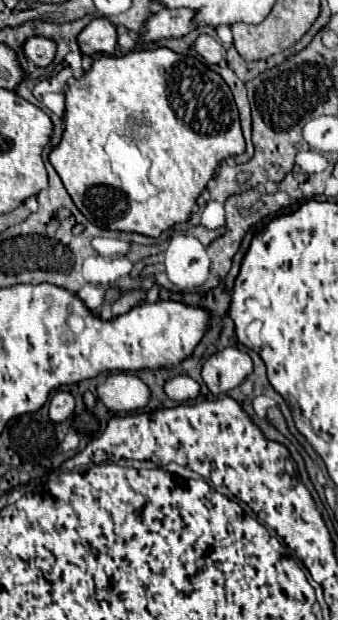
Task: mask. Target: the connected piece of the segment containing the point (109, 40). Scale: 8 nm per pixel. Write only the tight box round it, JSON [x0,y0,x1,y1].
[79,18,117,54]

